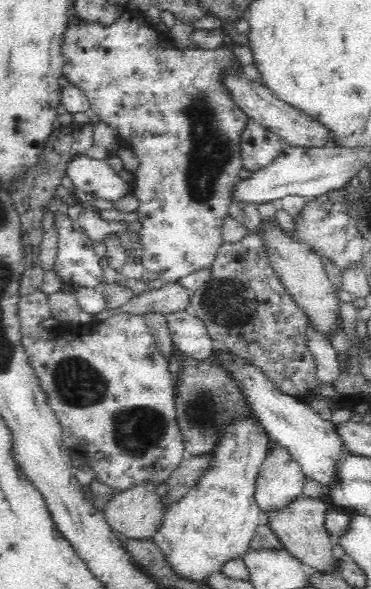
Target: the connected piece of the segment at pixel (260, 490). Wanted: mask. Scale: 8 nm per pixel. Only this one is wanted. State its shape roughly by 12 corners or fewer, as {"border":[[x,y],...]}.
{"border":[[281,446],[268,451],[254,500],[262,521],[303,494],[306,476]]}

